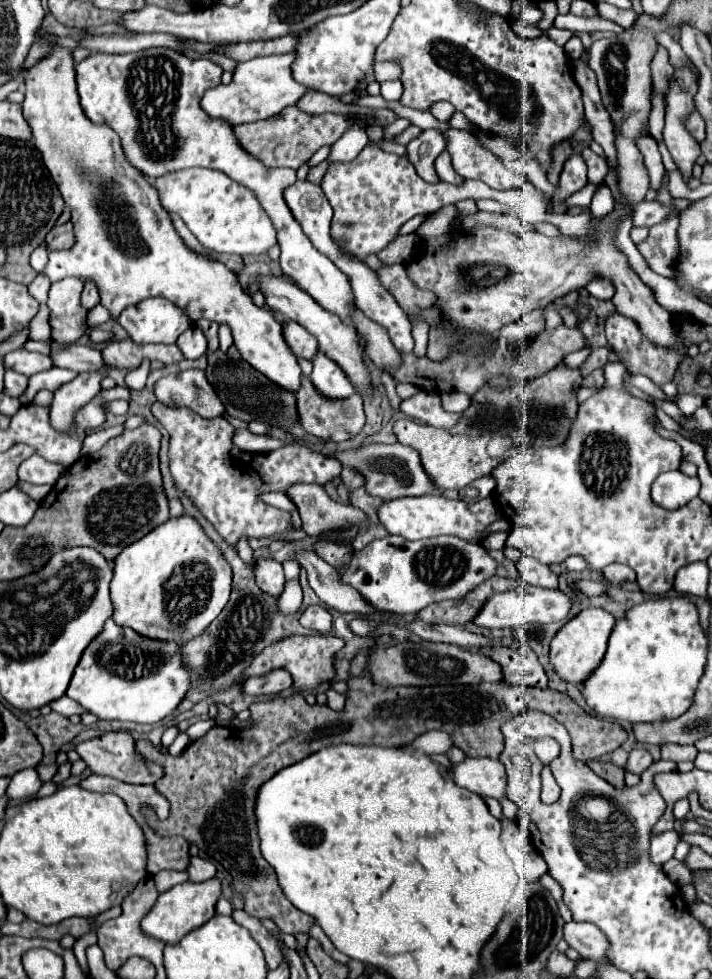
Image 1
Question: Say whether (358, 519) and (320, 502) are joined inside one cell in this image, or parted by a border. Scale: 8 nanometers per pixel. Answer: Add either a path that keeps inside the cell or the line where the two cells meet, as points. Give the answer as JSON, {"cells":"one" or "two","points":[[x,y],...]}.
{"cells":"one","points":[[339,513]]}

